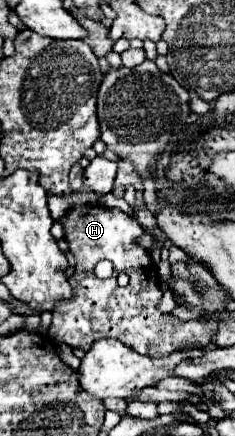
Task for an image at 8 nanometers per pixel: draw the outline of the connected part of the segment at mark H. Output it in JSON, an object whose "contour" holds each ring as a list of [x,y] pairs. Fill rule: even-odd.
{"contour":[[[75,205],[65,213],[65,217],[59,219],[59,223],[63,225],[65,241],[75,257],[75,273],[69,277],[73,299],[63,299],[53,309],[53,323],[49,327],[49,337],[53,341],[87,351],[97,339],[115,337],[129,343],[141,355],[169,355],[181,347],[203,347],[211,343],[211,337],[217,333],[215,317],[201,321],[179,321],[173,315],[163,315],[155,309],[163,293],[159,289],[149,251],[135,243],[145,233],[137,219],[121,209]],[[101,259],[109,259],[113,263],[113,277],[97,279],[93,275],[93,267]],[[119,271],[129,275],[131,281],[127,287],[117,285]]]}

